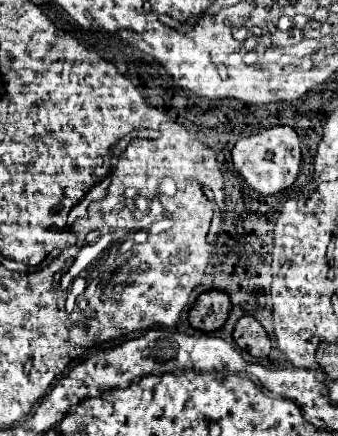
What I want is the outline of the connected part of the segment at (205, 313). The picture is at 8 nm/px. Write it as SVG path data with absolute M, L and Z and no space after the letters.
M205 291L197 297L193 309L189 311L189 323L197 331L209 333L223 327L231 309L229 295L223 291Z

